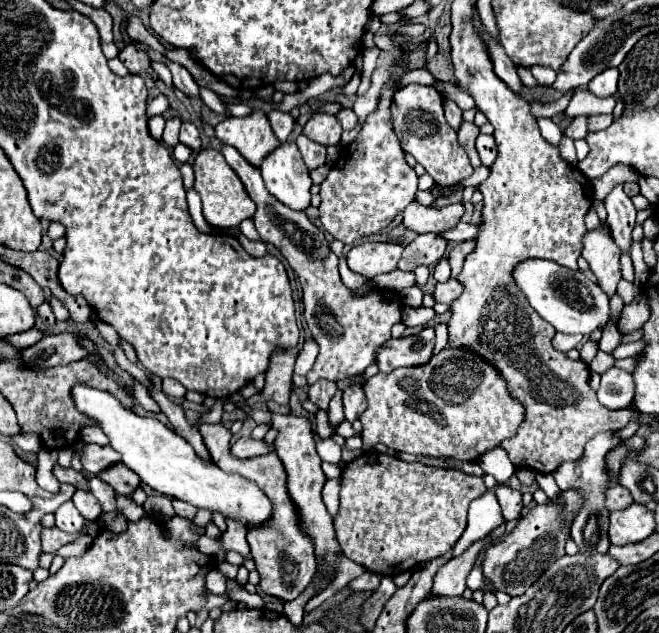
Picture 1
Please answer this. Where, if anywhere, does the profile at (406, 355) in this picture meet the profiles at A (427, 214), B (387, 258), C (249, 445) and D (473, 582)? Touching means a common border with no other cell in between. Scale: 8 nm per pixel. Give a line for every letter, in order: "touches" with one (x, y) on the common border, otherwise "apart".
A: apart
B: apart
C: apart
D: apart

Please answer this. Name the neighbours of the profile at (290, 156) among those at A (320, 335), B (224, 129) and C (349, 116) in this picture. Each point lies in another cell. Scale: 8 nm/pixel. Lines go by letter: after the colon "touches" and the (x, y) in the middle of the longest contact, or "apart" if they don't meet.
A: touches (274, 195)
B: touches (268, 154)
C: apart

